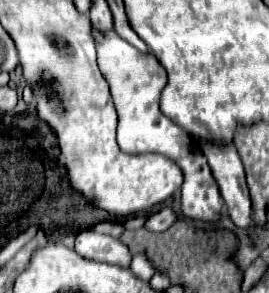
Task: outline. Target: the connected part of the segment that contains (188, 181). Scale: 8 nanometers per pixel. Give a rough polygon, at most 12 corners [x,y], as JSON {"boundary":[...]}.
{"boundary":[[96,31],[120,149],[160,153],[184,173],[182,219],[220,221],[204,153],[160,111],[152,53]]}

